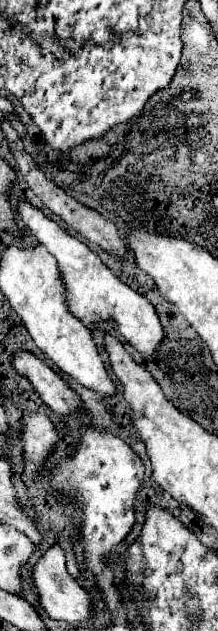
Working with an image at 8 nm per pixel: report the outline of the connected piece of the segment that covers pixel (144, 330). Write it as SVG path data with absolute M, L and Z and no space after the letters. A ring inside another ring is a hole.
M21 201L19 203L21 219L29 225L29 229L35 233L35 237L47 247L47 251L57 259L65 287L67 287L67 303L89 329L99 327L99 323L113 321L115 329L123 335L123 339L135 347L141 355L151 357L155 355L159 343L165 339L163 327L159 323L159 317L155 313L155 307L137 291L127 287L123 281L119 281L111 269L107 269L101 259L79 239L65 233L55 221L47 219L39 209L33 205Z

